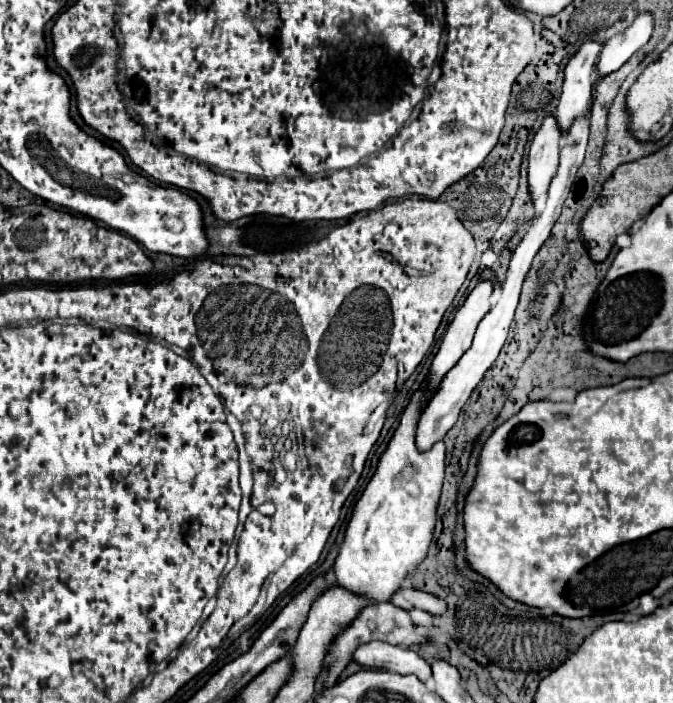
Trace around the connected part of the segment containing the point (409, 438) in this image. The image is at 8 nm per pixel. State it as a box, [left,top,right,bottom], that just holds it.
[333,383,446,605]

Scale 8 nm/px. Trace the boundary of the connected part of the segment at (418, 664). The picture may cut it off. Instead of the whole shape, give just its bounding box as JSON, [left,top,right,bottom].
[353,641,431,683]

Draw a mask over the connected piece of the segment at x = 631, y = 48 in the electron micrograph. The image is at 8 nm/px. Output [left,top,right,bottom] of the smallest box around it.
[597,13,653,75]

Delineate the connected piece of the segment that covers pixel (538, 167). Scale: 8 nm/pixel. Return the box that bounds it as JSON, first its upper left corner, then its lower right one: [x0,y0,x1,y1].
[529,117,559,205]

